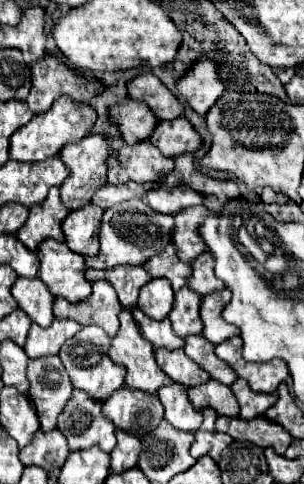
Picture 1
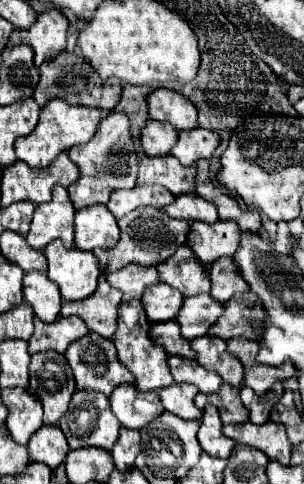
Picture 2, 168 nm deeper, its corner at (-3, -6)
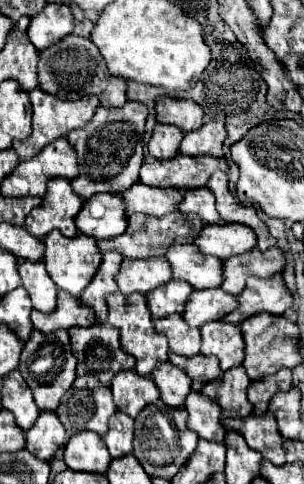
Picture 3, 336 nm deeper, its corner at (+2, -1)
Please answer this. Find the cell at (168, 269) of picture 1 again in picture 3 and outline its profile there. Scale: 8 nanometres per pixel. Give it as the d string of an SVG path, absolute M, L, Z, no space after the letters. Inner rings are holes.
M174 244L166 258L174 270L174 278L188 282L194 290L218 288L224 282L224 262L214 256L206 256L194 244Z

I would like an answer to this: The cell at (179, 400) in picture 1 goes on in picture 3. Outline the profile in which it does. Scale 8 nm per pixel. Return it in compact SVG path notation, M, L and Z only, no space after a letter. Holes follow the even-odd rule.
M170 362L158 364L152 372L152 378L158 384L162 400L168 406L182 406L182 402L190 394L190 378L186 376L186 372L178 370L176 366L170 366Z

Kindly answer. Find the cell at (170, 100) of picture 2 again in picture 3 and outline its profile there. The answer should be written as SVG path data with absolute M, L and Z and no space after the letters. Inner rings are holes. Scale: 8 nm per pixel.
M162 96L156 102L156 120L162 124L178 126L184 132L198 130L204 122L204 112L194 100L178 100Z

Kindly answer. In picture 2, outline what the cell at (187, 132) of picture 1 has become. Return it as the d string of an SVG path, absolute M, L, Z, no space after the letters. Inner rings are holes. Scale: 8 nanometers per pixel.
M195 127L189 131L179 131L177 143L171 149L171 155L177 157L183 165L193 165L197 159L209 159L219 145L219 135L213 131Z

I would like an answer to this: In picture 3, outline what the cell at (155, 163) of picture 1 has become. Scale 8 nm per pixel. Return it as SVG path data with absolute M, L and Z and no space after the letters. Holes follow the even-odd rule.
M176 156L174 160L148 160L142 164L140 182L156 188L190 190L204 186L210 174L228 170L226 158L214 156Z

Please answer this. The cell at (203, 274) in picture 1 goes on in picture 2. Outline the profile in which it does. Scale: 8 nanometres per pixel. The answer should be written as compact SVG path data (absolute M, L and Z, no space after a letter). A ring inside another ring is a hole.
M221 257L215 261L209 269L209 279L211 279L211 297L219 303L225 303L231 299L235 293L249 289L239 271L235 271L235 263L231 263L231 257Z

